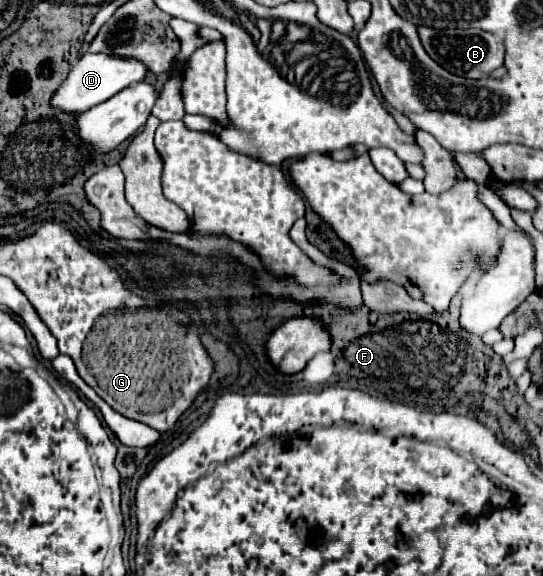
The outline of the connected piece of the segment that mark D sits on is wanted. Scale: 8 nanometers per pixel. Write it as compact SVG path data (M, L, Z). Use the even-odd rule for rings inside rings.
M86 54L70 68L66 80L56 88L56 92L50 98L50 108L60 110L64 114L80 116L92 106L106 102L126 86L144 80L144 76L146 68L142 68L136 60L122 60L120 56L106 56L106 54Z

